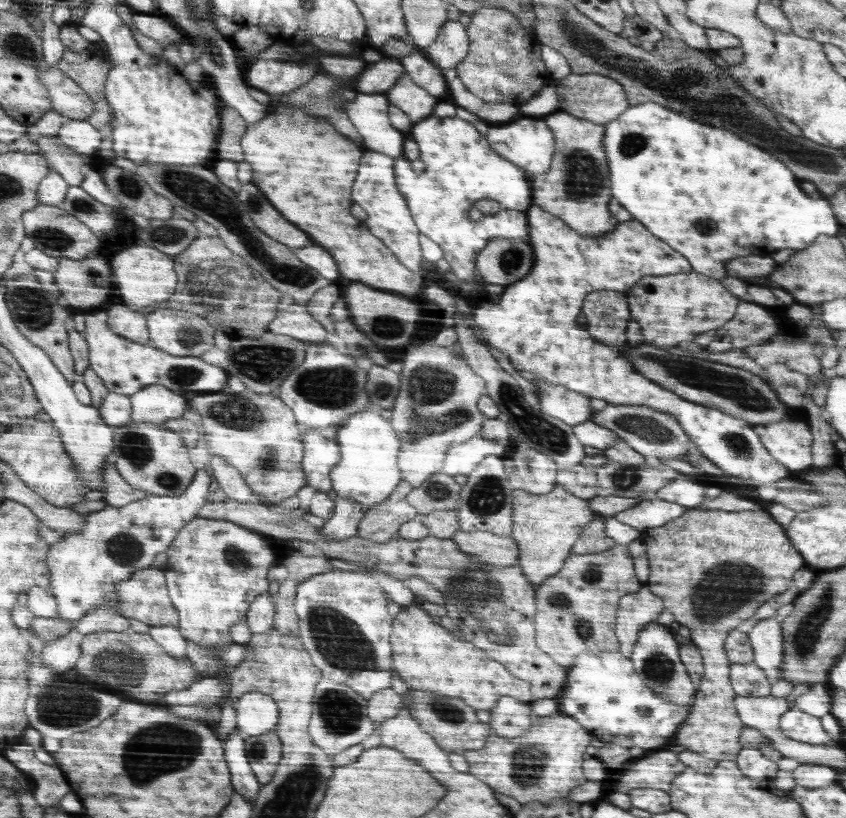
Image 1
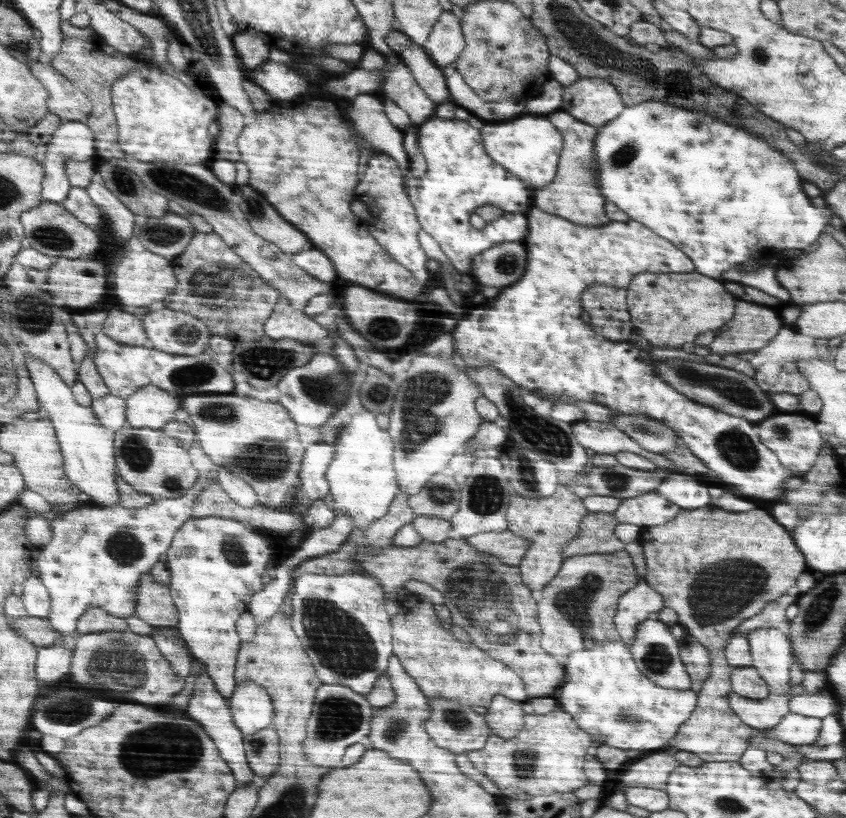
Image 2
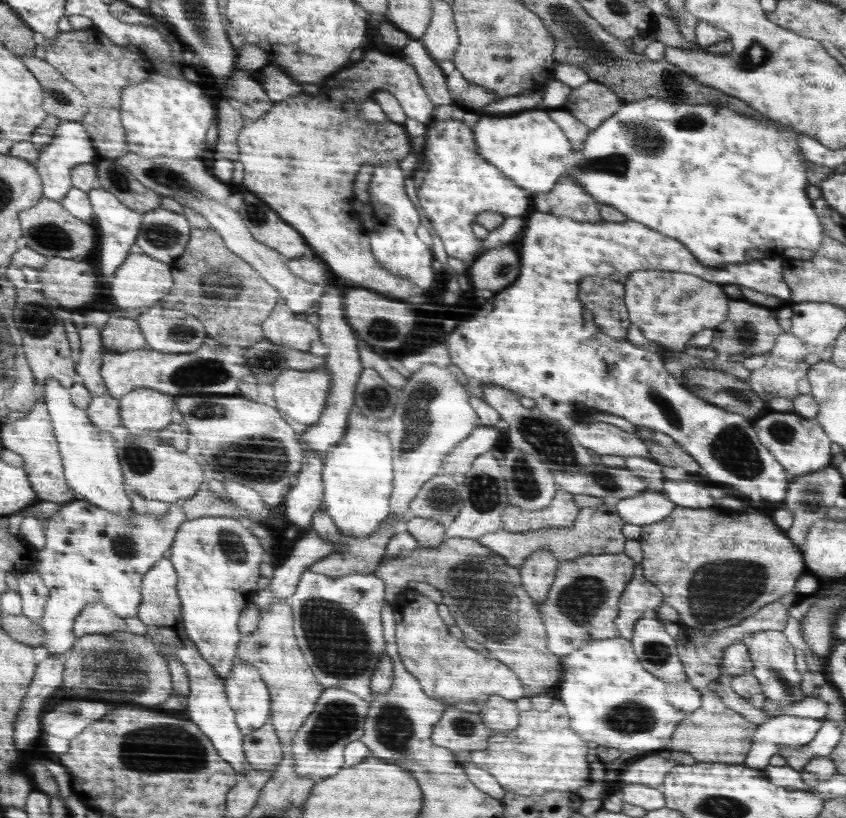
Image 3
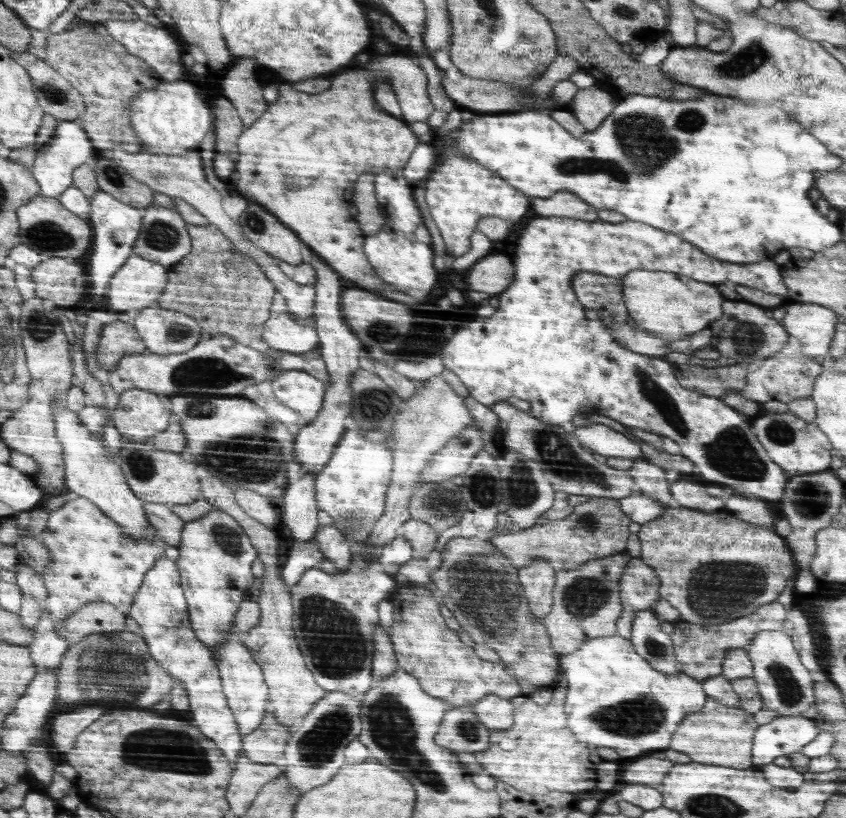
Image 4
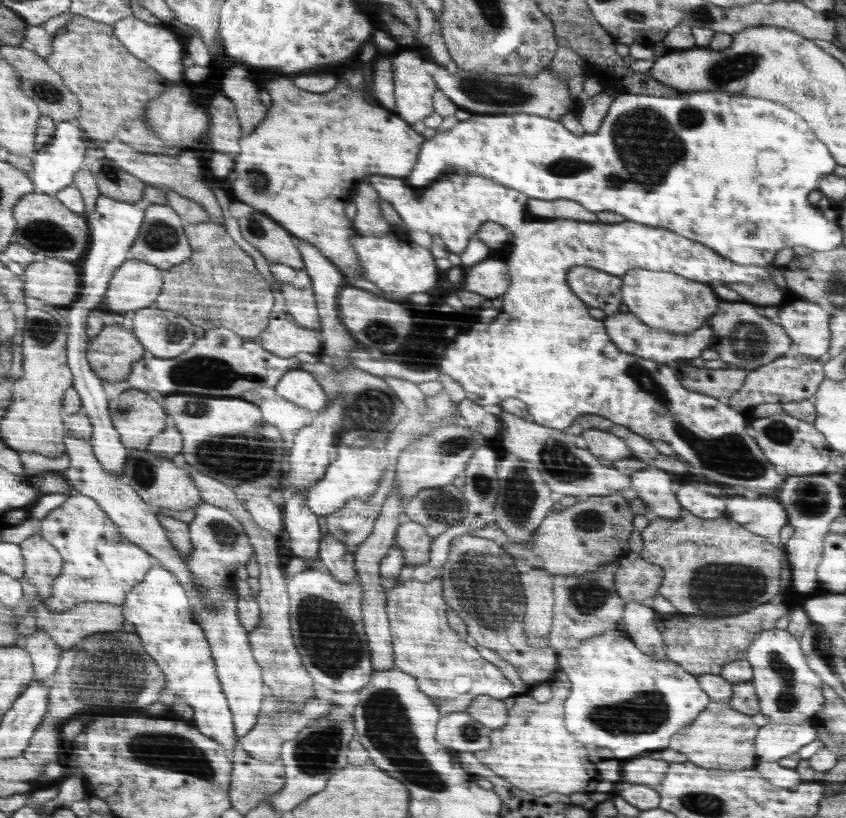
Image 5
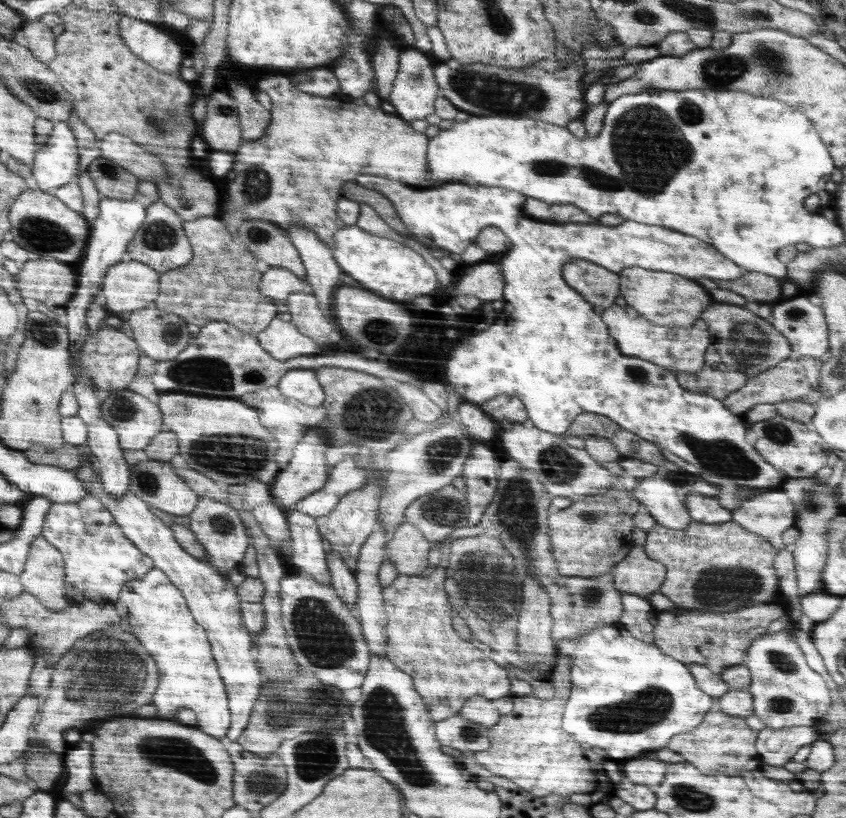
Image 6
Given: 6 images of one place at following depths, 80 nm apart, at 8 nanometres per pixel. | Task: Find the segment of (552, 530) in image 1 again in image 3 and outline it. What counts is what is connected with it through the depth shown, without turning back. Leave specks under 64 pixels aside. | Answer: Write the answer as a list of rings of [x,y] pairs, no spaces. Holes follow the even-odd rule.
[[[558,488],[550,504],[535,511],[525,511],[522,507],[511,504],[501,516],[504,521],[503,529],[522,533],[549,528],[570,528],[580,514],[580,506],[573,495]],[[546,547],[533,552],[522,563],[521,584],[529,597],[537,602],[538,608],[548,598],[558,570],[560,570],[560,561]]]

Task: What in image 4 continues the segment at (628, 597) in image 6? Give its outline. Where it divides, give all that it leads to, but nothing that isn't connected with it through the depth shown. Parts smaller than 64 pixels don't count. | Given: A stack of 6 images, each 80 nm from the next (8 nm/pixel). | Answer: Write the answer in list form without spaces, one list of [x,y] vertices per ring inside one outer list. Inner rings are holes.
[[[651,608],[639,610],[632,621],[629,638],[638,656],[644,657],[658,672],[678,674],[675,648],[670,634],[662,631],[661,623]]]

